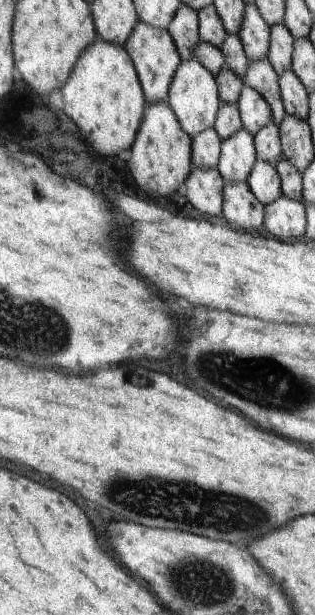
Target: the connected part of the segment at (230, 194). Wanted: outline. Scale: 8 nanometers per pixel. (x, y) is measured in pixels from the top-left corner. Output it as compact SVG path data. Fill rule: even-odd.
M224 183L221 212L226 223L230 223L230 225L234 225L236 228L245 229L247 232L252 229L259 231L264 224L264 209L265 206L254 197L247 184Z

